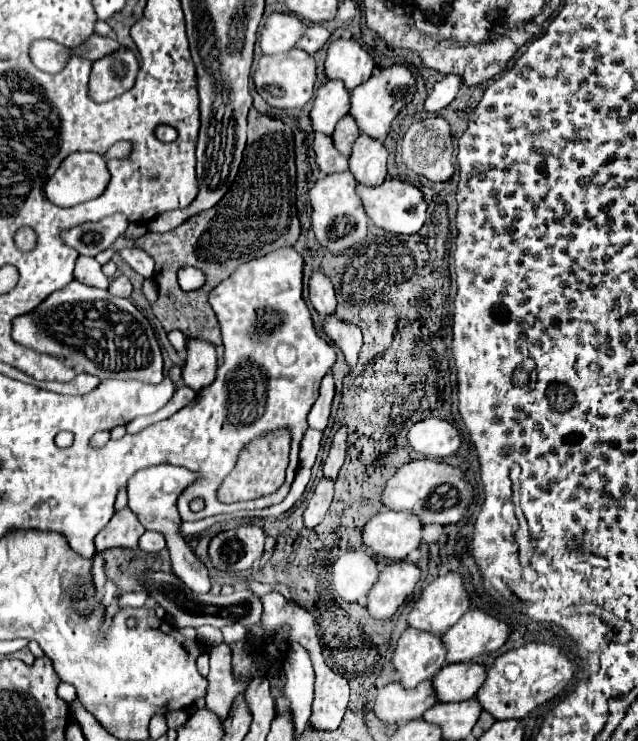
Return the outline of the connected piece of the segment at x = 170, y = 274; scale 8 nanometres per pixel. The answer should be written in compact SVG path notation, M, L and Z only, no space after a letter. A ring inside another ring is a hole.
M249 110L249 138L243 152L239 174L217 206L187 218L169 234L141 236L135 246L147 250L155 260L155 282L159 298L153 304L153 314L167 332L181 330L187 338L221 344L219 322L209 306L209 292L229 278L235 268L253 258L261 258L273 250L293 246L299 238L299 220L295 208L295 140L291 128L277 118ZM195 266L205 272L207 282L197 292L183 292L177 284L177 270Z

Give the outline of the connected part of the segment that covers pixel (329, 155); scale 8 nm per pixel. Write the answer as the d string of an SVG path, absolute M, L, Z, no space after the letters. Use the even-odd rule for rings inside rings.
M315 134L313 150L317 154L317 166L323 174L343 172L349 168L349 156L343 156L339 150L335 150L331 136Z

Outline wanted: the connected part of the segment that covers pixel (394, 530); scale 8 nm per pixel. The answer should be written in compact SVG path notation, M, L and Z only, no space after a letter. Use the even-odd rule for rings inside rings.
M385 510L373 516L363 528L365 546L385 560L403 560L421 544L421 520L417 514Z

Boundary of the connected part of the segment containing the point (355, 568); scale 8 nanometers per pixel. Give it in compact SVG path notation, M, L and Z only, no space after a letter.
M347 552L333 566L335 590L349 602L365 600L377 582L379 562L367 552Z

